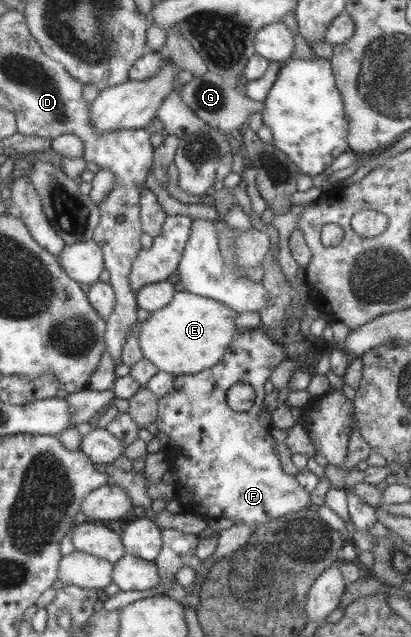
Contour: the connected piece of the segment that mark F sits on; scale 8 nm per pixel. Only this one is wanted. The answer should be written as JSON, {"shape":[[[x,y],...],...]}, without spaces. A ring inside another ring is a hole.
{"shape":[[[253,329],[240,330],[229,342],[220,361],[195,374],[177,375],[172,388],[158,398],[157,415],[154,423],[158,431],[167,435],[169,441],[164,449],[169,470],[177,474],[175,480],[176,499],[183,507],[207,517],[225,517],[233,524],[263,525],[272,519],[284,516],[311,505],[309,492],[297,483],[295,476],[281,469],[279,455],[275,450],[275,439],[270,429],[263,428],[258,420],[259,411],[263,411],[263,385],[272,375],[271,371],[287,356],[283,347],[270,339],[265,333]],[[235,383],[245,383],[253,388],[255,401],[247,411],[233,411],[226,404],[226,391]]]}

